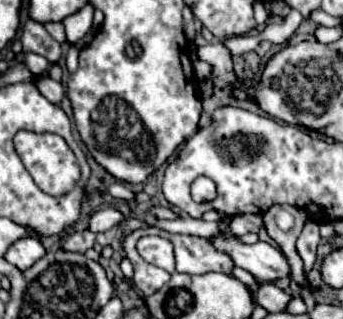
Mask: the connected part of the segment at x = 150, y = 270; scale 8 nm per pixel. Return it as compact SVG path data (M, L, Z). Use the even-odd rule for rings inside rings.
M148 226L148 228L140 228L140 230L134 230L130 236L126 236L124 238L124 242L122 242L122 246L124 246L124 252L126 252L126 258L132 262L132 266L134 266L134 278L132 278L132 282L134 282L134 286L140 290L140 292L144 292L144 296L152 296L156 290L160 290L166 282L168 282L168 278L170 278L170 274L166 272L166 270L162 270L162 268L158 268L158 266L154 266L154 264L148 264L140 254L138 254L138 250L136 250L136 242L142 238L142 236L150 236L150 234L156 234L156 236L166 236L162 230L158 230L158 228L154 228L154 226Z

